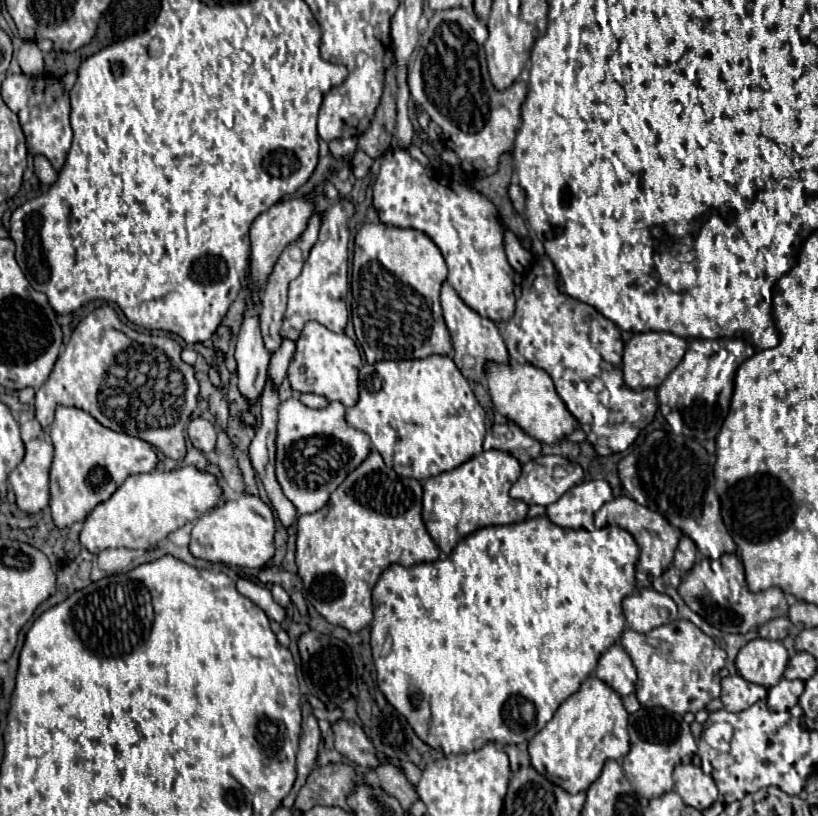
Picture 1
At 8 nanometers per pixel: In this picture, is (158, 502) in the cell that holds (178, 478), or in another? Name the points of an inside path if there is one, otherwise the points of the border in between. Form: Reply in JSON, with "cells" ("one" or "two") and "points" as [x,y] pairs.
{"cells":"one","points":[[166,490]]}

